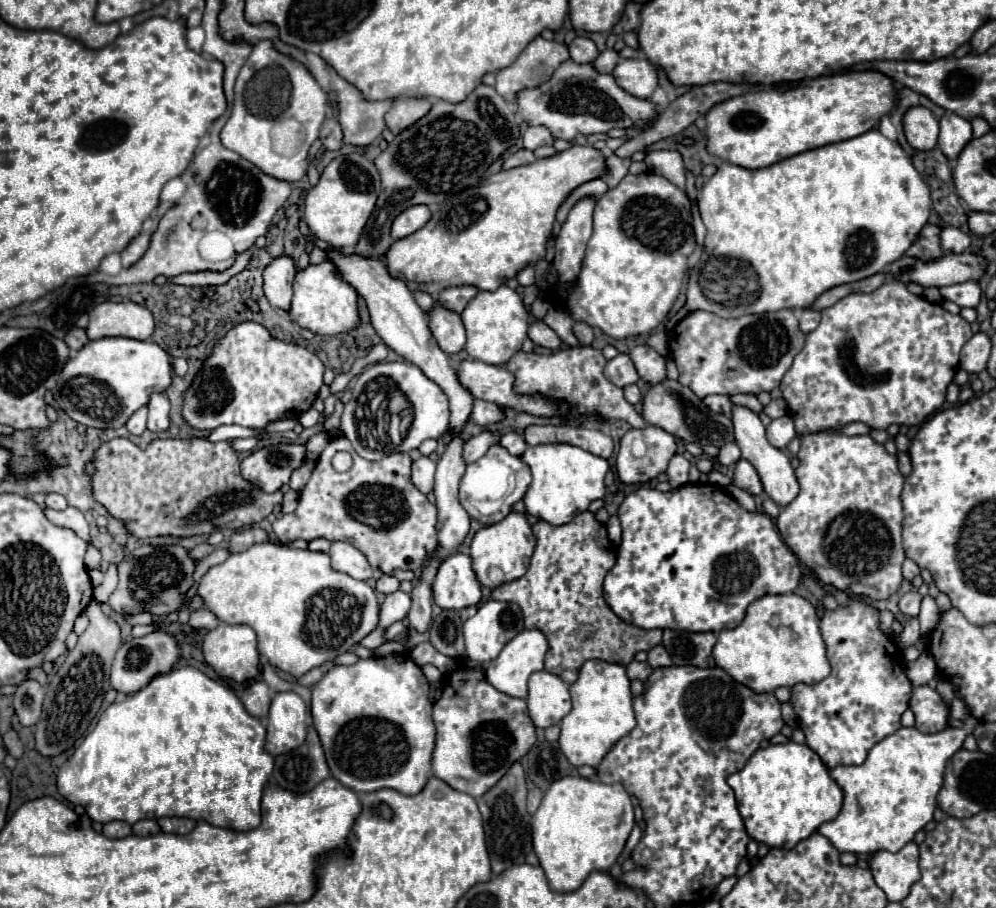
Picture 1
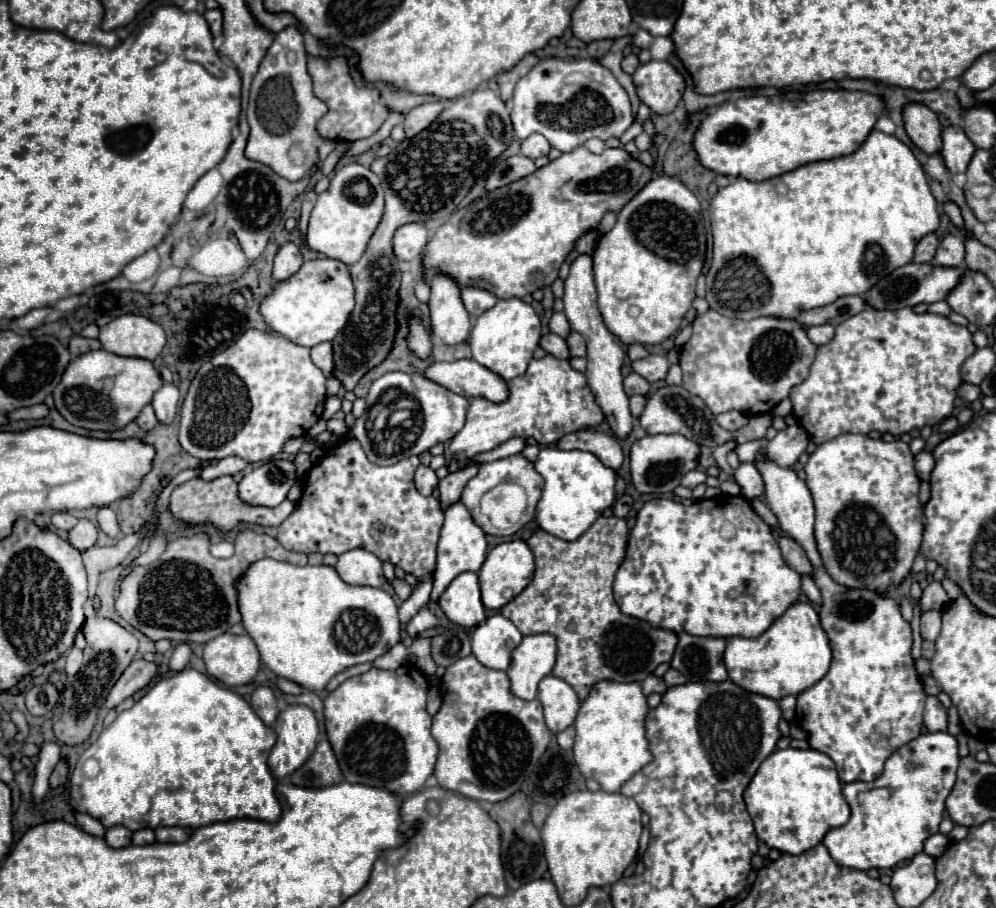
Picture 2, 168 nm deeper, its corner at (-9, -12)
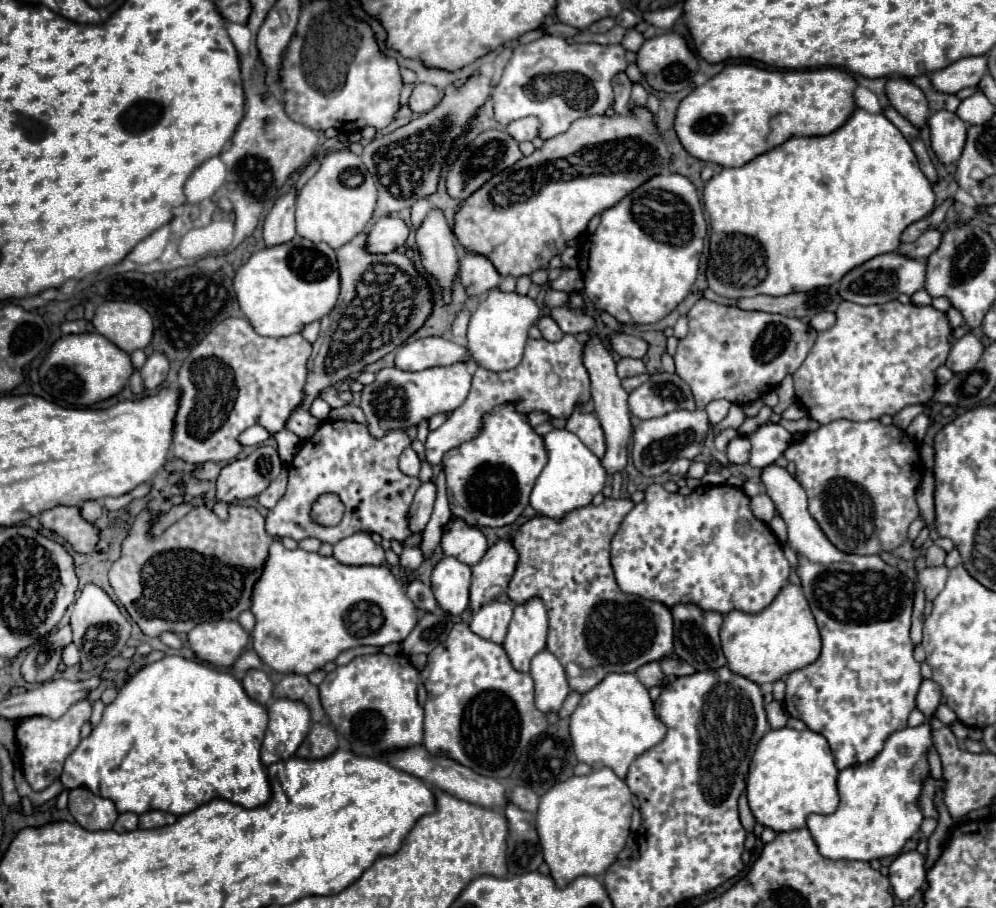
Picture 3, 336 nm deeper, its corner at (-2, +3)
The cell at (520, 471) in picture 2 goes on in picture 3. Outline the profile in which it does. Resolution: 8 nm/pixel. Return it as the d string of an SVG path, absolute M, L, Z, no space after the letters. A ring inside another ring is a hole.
M505 402L495 406L483 416L481 430L475 438L459 444L457 448L451 448L443 456L443 470L447 476L447 496L453 516L463 518L469 526L489 526L499 528L513 524L529 504L529 494L533 490L533 484L537 476L541 474L543 466L547 464L549 454L545 452L543 436L539 436L533 426L529 424L529 416L517 410L515 402Z

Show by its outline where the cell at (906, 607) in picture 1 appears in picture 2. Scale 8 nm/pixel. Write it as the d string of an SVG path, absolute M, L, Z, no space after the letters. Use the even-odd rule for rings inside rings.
M932 581L926 589L924 589L924 595L920 599L920 607L922 611L930 611L930 609L936 609L936 611L946 611L950 605L950 599L946 595L946 591L942 589L942 585L938 581Z

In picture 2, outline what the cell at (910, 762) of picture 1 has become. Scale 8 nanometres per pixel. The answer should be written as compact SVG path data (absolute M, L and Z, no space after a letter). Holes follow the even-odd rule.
M946 731L926 733L896 749L884 765L884 773L870 785L864 781L846 783L842 795L848 801L852 815L842 827L830 829L824 837L832 859L844 867L892 869L898 863L922 851L924 841L938 833L944 817L944 801L956 781L956 767L960 763L958 741Z

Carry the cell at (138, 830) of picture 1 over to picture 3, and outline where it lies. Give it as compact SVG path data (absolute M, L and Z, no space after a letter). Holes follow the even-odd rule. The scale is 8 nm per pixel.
M125 812L125 814L119 814L115 826L113 826L115 832L127 832L127 830L137 830L137 814L133 812Z

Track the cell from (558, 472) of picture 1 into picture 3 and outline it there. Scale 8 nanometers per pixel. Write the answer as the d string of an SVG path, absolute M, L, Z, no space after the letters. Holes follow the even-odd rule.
M553 430L545 436L545 446L549 452L549 462L539 474L535 488L531 492L531 506L549 518L563 518L567 512L591 504L593 496L605 486L607 472L599 458L569 430Z

